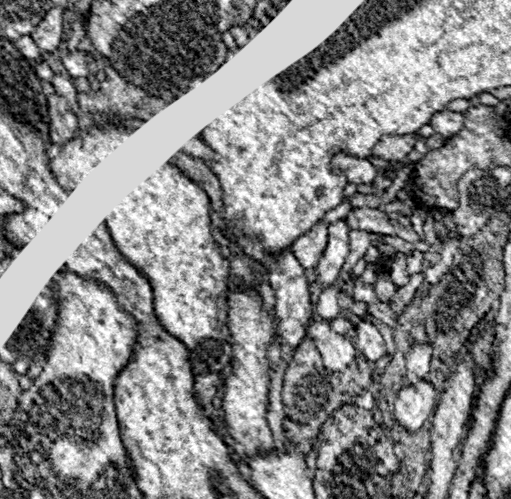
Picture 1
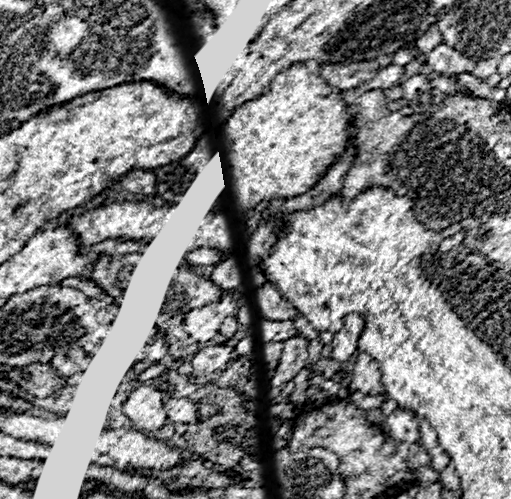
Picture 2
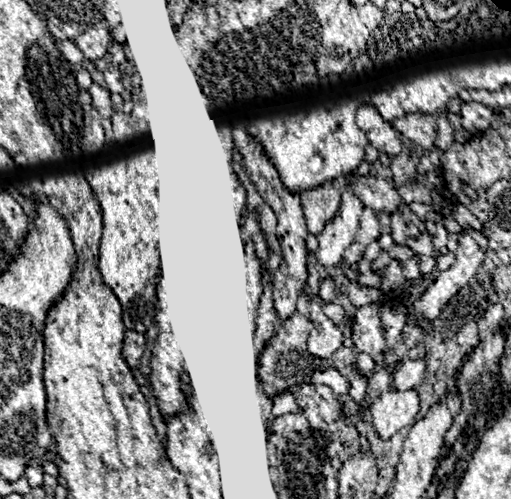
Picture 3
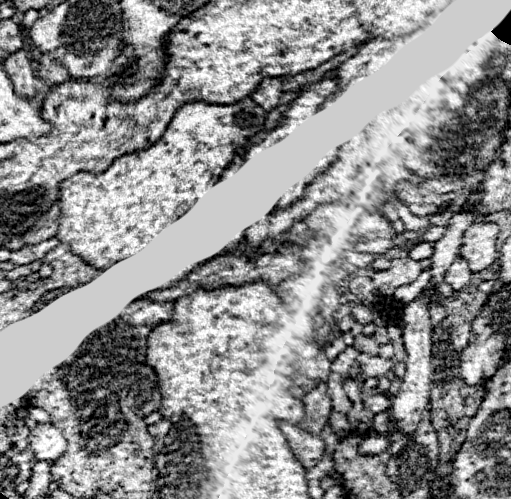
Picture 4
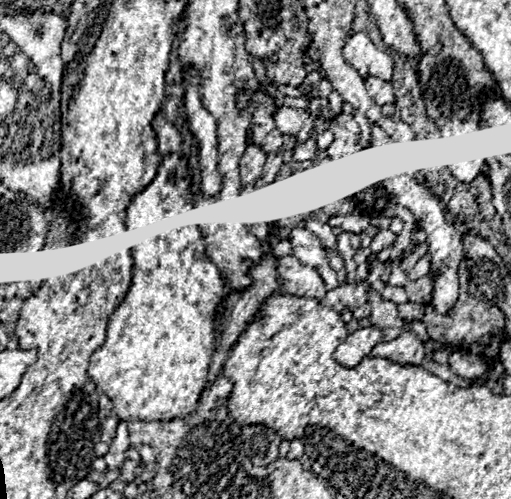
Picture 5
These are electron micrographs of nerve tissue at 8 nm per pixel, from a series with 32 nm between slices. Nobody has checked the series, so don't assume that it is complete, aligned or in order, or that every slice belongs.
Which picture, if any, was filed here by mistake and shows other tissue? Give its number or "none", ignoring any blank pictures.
none

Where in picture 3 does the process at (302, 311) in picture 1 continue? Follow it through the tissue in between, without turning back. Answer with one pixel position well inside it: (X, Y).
(291, 231)

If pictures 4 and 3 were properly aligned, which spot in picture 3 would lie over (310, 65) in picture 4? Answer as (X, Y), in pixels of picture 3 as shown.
(141, 398)

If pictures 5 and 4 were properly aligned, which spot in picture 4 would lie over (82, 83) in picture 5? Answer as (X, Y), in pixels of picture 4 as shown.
(242, 4)

